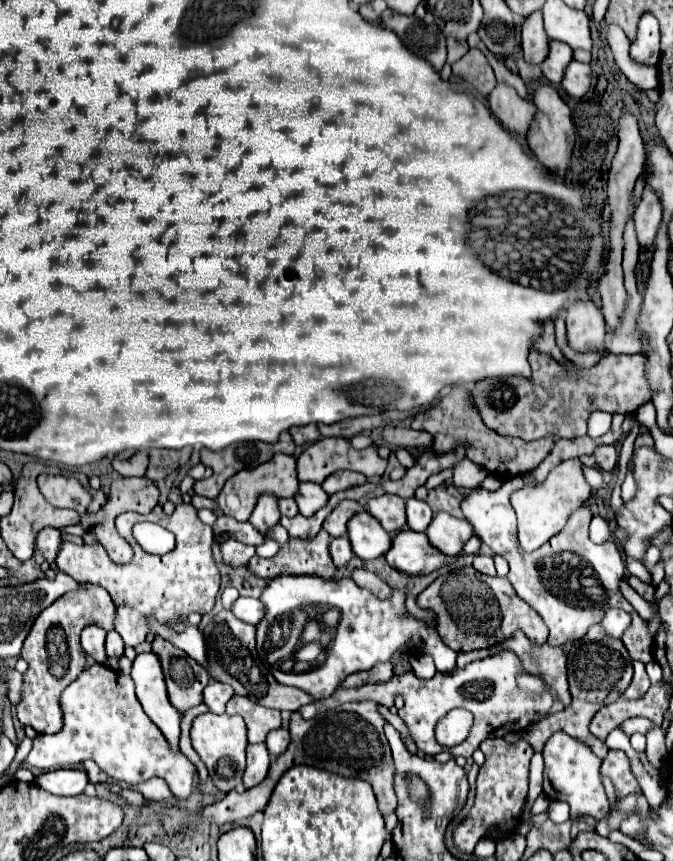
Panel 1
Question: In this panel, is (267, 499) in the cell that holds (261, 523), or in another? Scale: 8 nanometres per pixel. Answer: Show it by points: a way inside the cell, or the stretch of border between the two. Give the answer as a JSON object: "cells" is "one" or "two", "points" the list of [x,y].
{"cells":"one","points":[[258,520]]}

